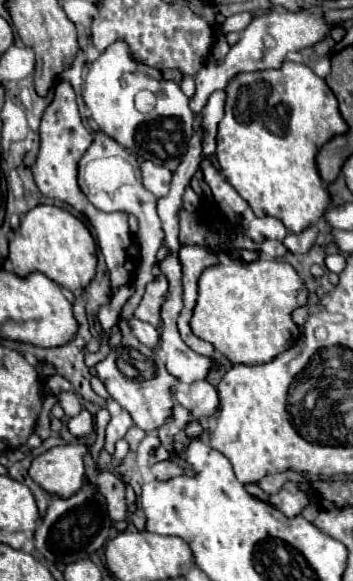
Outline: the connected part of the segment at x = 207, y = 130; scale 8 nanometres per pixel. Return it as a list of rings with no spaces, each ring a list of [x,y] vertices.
[[[225,91],[211,93],[207,105],[201,111],[201,129],[203,129],[203,155],[215,153],[215,137],[217,137],[217,123],[223,117],[225,105]]]

